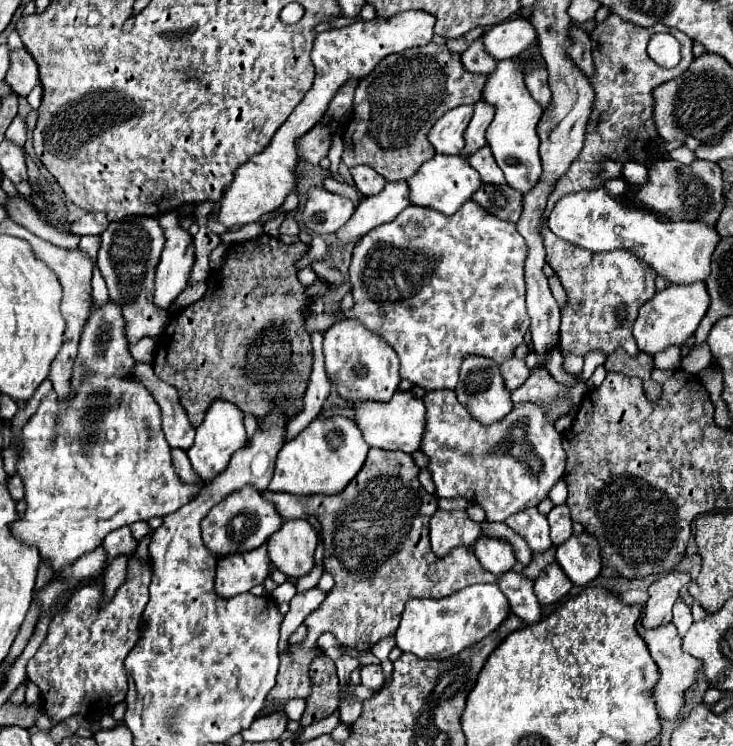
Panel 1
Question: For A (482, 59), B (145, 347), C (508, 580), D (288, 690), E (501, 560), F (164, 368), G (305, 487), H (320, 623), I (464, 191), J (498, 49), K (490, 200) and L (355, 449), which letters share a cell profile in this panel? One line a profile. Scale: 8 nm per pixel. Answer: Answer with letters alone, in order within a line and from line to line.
A
B
C
D H
E
F
G L
I
J
K

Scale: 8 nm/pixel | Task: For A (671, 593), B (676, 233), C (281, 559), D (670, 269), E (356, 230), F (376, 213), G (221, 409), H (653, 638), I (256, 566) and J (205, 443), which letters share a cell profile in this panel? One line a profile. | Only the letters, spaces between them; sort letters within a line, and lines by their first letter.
A
B D
C
E F
G J
H
I

